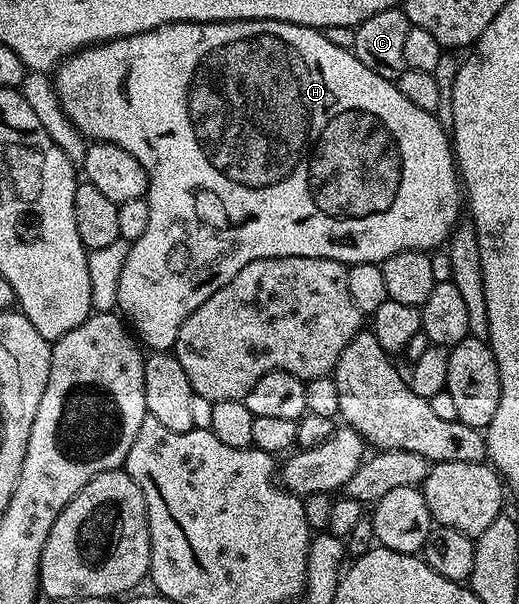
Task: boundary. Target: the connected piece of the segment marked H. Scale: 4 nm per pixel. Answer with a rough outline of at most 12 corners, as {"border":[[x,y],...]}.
{"border":[[326,31],[54,69],[147,175],[142,347],[249,262],[446,245],[452,137]]}

